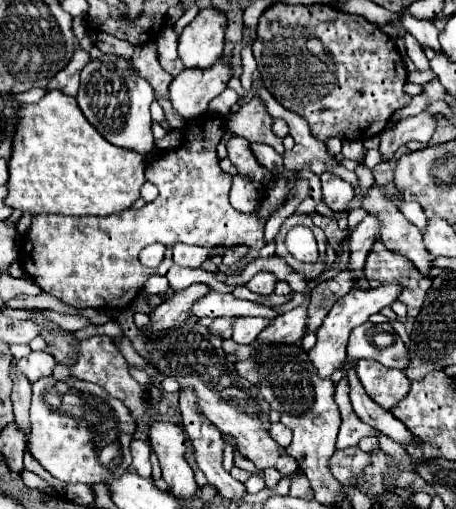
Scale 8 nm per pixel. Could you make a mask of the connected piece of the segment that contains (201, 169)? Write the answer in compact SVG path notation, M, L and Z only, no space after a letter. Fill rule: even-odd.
M205 113L205 119L191 119L183 133L183 143L175 149L169 149L161 157L155 157L147 163L145 176L153 183L158 191L158 197L145 205L143 209L135 211L121 211L109 217L67 217L67 215L35 215L31 229L25 237L21 247L21 265L27 275L49 295L57 297L65 305L75 309L129 309L135 297L145 287L145 281L151 275L165 275L171 267L171 247L173 243L187 243L199 247L235 247L247 245L251 249L261 249L265 245L263 227L265 221L261 219L261 205L255 207L251 213L241 213L231 207L229 203L229 189L231 189L231 175L219 169L217 145L225 133L225 121L219 115ZM163 243L167 247L165 259L159 267L149 269L139 263L139 251L145 245Z

